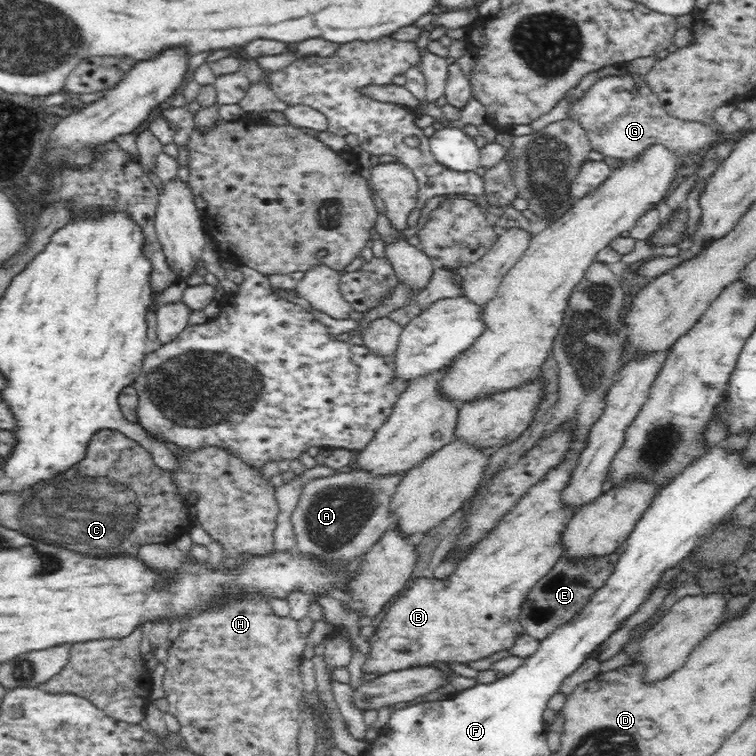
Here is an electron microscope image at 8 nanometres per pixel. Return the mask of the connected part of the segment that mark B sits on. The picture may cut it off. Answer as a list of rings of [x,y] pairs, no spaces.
[[[579,446],[569,455],[569,460],[534,486],[517,506],[504,516],[494,530],[491,530],[474,549],[460,560],[455,574],[444,580],[418,578],[410,589],[388,605],[384,618],[379,622],[374,636],[368,640],[370,651],[362,666],[363,674],[388,674],[408,668],[433,668],[436,664],[470,664],[489,657],[501,650],[509,650],[517,634],[523,632],[519,621],[521,607],[528,594],[544,579],[561,558],[563,548],[559,544],[561,532],[572,513],[562,505],[561,492],[566,488],[570,474],[580,456]]]

